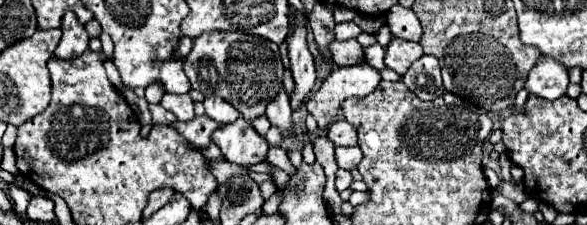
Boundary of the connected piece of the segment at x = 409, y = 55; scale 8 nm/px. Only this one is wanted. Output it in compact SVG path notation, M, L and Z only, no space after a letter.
M391 39L387 53L385 53L385 65L393 69L399 75L405 75L409 65L417 61L423 55L423 47L419 43L403 41L403 39Z

